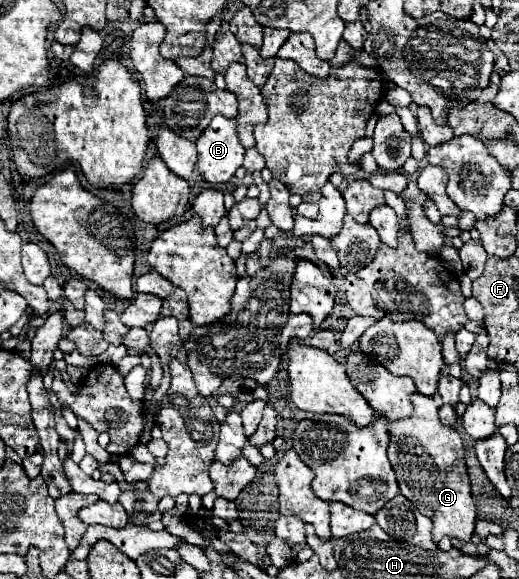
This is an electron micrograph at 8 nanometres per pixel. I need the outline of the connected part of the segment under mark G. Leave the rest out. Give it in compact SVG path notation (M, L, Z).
M412 394L410 402L414 406L412 414L388 424L388 458L396 472L400 494L406 496L424 516L432 518L432 540L436 544L444 536L470 542L474 534L476 506L470 494L470 478L464 464L462 438L454 428L440 422L438 406L434 408L432 398Z

